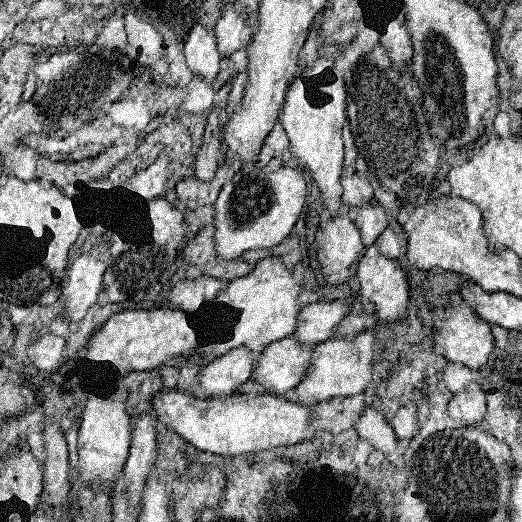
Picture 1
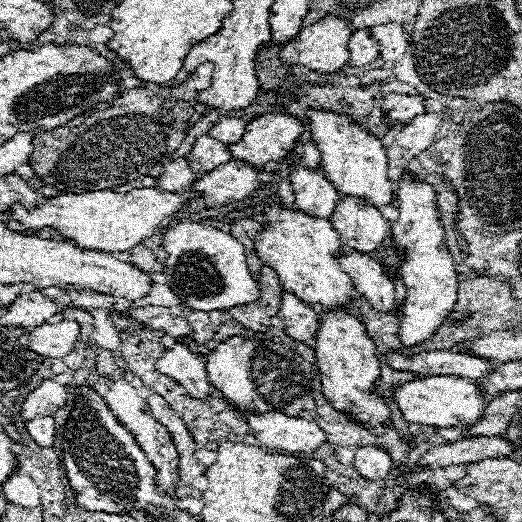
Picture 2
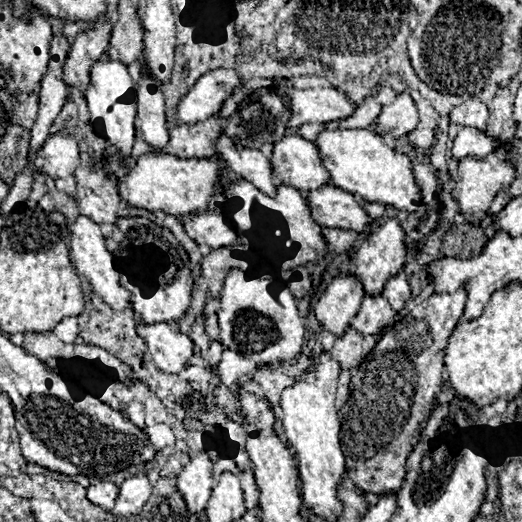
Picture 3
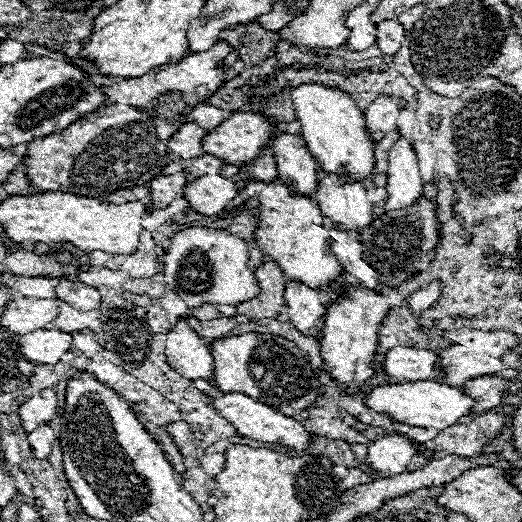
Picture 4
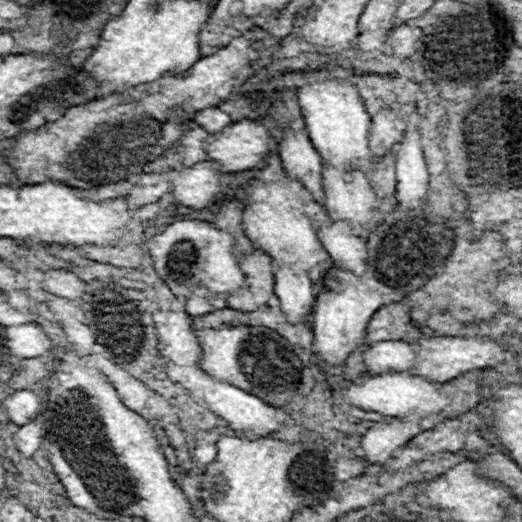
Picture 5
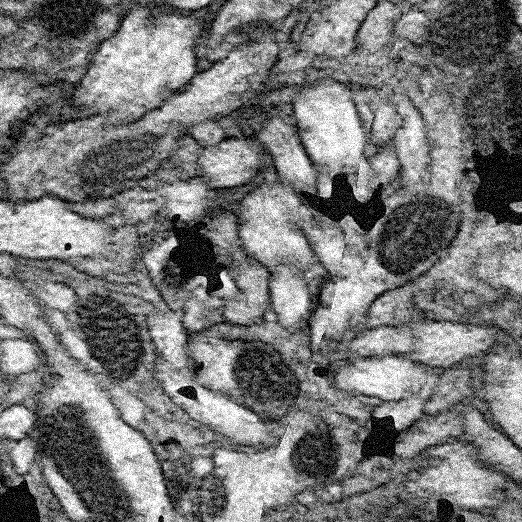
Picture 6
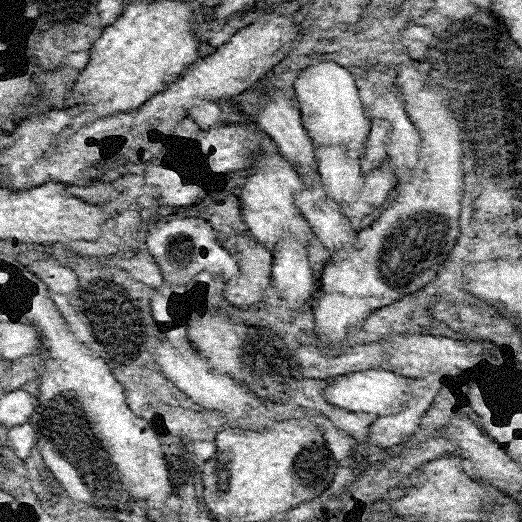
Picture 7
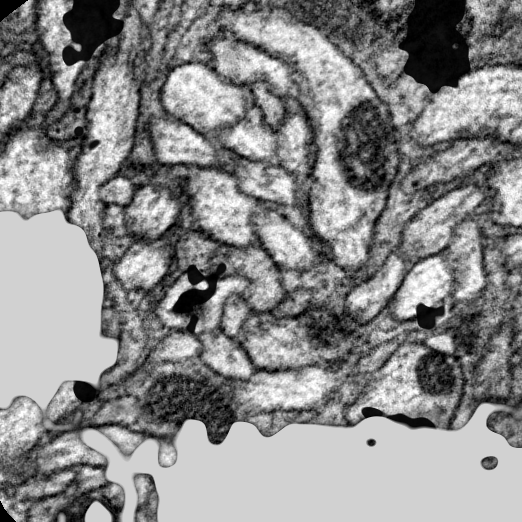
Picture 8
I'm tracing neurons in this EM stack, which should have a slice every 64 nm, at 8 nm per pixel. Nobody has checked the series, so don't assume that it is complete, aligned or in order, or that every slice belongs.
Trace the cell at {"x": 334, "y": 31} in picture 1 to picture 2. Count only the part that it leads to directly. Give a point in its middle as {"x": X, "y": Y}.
{"x": 2, "y": 196}

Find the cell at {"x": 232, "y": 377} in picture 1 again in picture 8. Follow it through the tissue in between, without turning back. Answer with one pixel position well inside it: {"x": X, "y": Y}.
{"x": 272, "y": 184}

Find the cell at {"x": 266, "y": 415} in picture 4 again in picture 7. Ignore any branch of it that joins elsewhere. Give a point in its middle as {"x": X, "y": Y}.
{"x": 214, "y": 392}

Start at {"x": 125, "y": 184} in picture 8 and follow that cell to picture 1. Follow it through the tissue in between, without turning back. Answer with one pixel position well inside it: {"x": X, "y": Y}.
{"x": 388, "y": 245}

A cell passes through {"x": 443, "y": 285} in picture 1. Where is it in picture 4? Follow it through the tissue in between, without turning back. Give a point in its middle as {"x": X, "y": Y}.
{"x": 255, "y": 45}

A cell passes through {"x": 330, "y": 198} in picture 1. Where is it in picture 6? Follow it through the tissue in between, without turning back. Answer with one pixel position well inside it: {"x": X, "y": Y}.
{"x": 46, "y": 229}

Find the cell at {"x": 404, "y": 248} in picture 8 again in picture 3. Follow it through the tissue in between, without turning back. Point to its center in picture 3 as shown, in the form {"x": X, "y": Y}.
{"x": 159, "y": 26}

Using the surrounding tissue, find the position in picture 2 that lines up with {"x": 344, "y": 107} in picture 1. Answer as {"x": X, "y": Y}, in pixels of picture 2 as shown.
{"x": 100, "y": 192}

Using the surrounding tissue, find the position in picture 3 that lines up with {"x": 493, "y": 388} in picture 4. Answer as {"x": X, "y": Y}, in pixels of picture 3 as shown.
{"x": 126, "y": 46}

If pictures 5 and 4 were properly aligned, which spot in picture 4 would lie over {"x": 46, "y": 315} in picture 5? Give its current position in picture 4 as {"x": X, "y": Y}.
{"x": 55, "y": 321}

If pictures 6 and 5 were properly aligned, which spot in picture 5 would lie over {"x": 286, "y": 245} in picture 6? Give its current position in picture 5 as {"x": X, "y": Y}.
{"x": 289, "y": 230}

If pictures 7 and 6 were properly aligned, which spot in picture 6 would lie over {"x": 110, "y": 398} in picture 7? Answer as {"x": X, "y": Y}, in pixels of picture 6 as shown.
{"x": 107, "y": 413}

